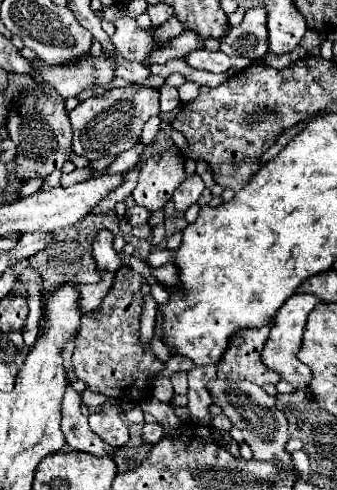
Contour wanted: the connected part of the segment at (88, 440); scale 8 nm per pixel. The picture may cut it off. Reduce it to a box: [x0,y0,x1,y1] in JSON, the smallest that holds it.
[62,388,116,458]

